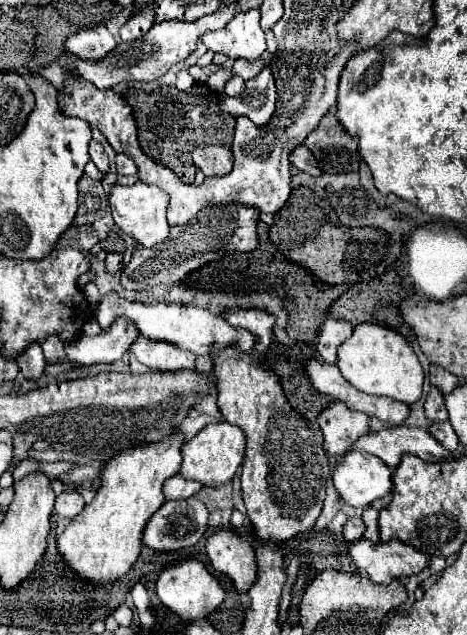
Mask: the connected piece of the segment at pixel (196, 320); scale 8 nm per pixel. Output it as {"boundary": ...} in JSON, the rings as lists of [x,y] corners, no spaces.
{"boundary":[[[110,293],[106,295],[100,305],[98,305],[98,313],[96,313],[96,319],[100,323],[102,329],[106,329],[114,317],[128,317],[132,321],[136,321],[136,327],[140,331],[140,335],[144,337],[150,337],[150,339],[158,339],[158,341],[170,341],[182,349],[188,349],[196,355],[206,355],[210,357],[210,347],[216,347],[216,349],[226,349],[228,345],[236,345],[240,351],[252,351],[254,347],[254,337],[244,331],[244,329],[236,329],[232,325],[228,325],[222,317],[198,307],[198,305],[192,305],[192,303],[150,303],[150,305],[144,305],[144,303],[132,303],[132,301],[126,301],[122,299],[118,293]]]}

